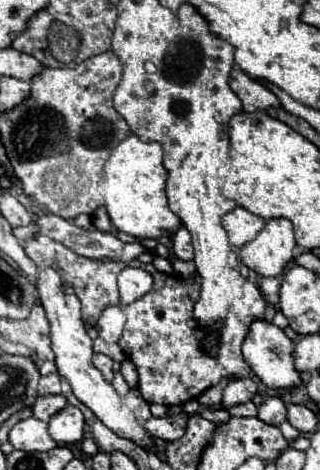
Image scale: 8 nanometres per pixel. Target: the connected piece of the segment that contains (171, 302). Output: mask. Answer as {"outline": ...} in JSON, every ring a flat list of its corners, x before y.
{"outline":[[132,261,130,265,146,269,154,277,154,287,142,299,134,301,126,307,126,325,120,337,120,347,128,349,128,357,138,369,138,389,148,403,160,405,182,405,192,397,198,397,210,385,222,379,244,379,250,377,250,367,242,359,240,345,248,331,252,319,264,317,266,301,260,289,250,283,246,277,238,275,232,281,232,297,230,297,230,311,224,321,222,337,220,337,220,351,218,357,212,359,200,351,200,337,202,331,196,327,192,319,192,307,198,299,198,281,186,279,180,281,174,275,160,273,150,263]]}

